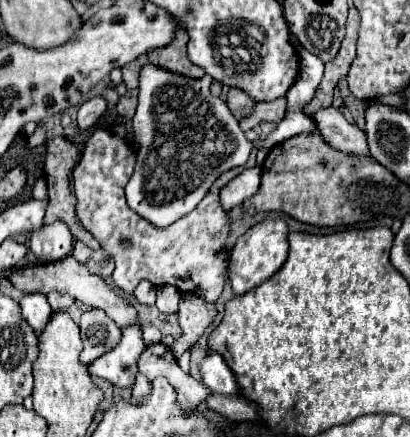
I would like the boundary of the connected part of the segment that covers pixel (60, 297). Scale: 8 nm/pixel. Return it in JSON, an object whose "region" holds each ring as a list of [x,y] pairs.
{"region":[[[50,292],[46,298],[48,298],[48,304],[52,306],[52,312],[60,312],[60,310],[74,304],[74,298],[70,298],[66,294],[60,294],[60,292]]]}

